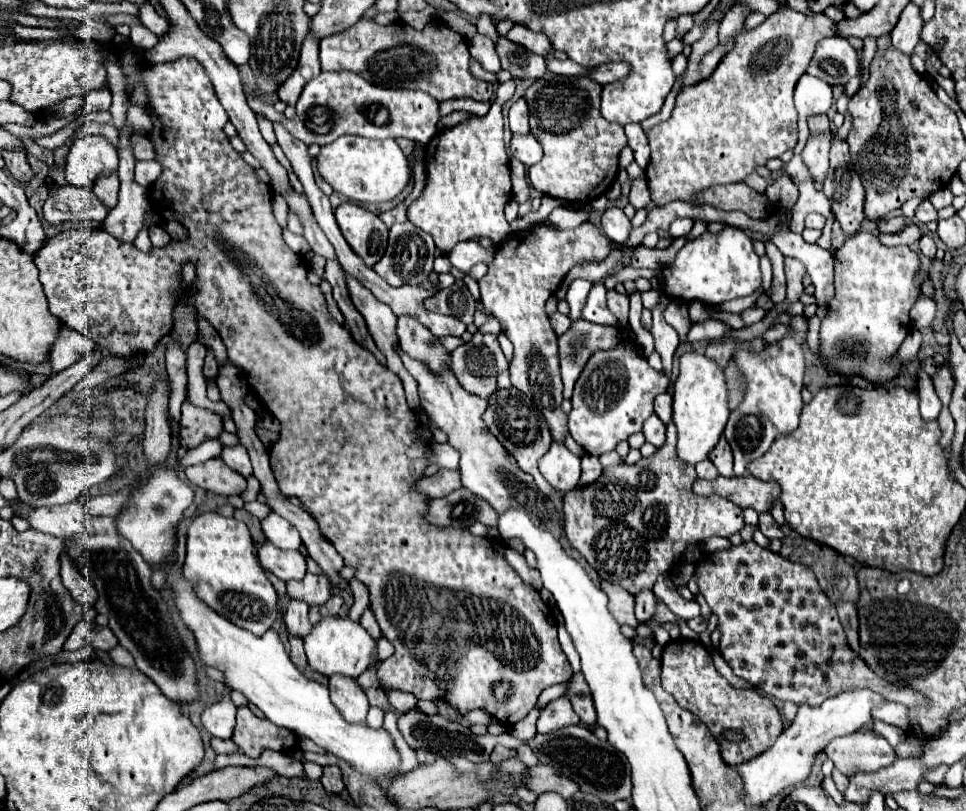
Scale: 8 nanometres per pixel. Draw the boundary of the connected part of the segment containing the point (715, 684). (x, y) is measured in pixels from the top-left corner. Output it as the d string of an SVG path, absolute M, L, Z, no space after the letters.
M687 638L669 642L663 648L661 666L663 666L663 674L661 674L663 688L671 696L675 696L675 700L683 708L697 714L697 718L707 724L709 732L719 744L725 764L737 766L741 762L747 762L749 758L765 752L769 744L773 744L775 738L781 734L783 722L773 702L761 696L753 688L747 688L747 690L733 688L717 672L717 668L713 666L711 654L701 642L687 640Z

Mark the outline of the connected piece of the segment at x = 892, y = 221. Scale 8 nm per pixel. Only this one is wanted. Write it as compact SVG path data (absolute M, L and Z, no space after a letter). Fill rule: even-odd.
M897 216L897 218L889 218L889 220L881 220L881 222L877 224L879 232L889 232L889 234L901 232L905 226L907 226L907 218L905 218L905 216Z

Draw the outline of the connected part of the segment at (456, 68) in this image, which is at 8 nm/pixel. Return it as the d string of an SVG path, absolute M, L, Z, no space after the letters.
M439 18L431 20L421 32L401 22L379 26L373 20L359 20L345 32L323 38L319 58L325 72L349 70L375 86L421 90L439 104L453 98L489 100L493 94L489 82L475 80L469 72L467 40Z

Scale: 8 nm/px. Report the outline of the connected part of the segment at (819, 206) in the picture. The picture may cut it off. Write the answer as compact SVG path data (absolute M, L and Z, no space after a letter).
M803 180L799 182L799 200L793 206L793 220L791 220L791 230L801 232L803 228L803 218L807 212L819 212L823 216L831 216L831 202L829 198L813 186L813 180Z

